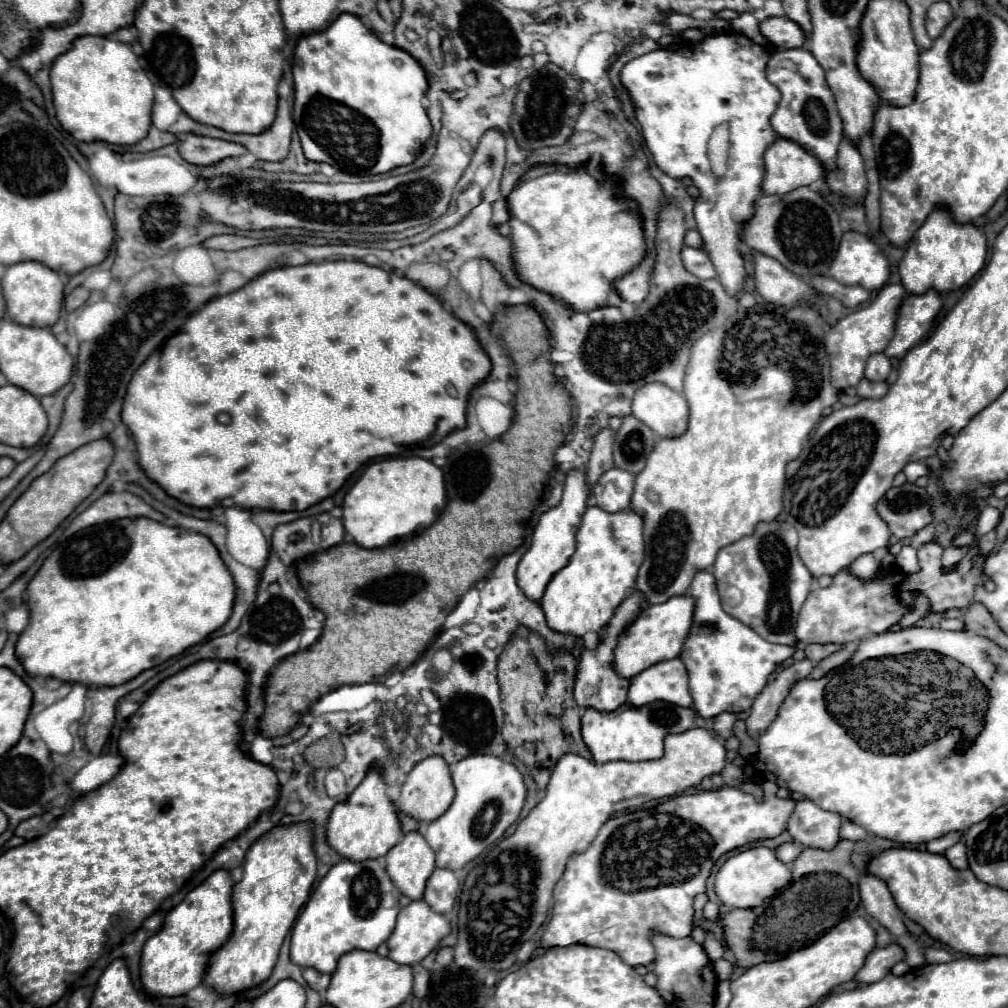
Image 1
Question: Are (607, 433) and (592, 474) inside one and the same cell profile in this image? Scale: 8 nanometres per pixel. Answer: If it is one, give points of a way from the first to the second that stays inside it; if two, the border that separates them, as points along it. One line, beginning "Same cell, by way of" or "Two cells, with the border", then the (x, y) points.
Same cell, by way of (599, 454)

